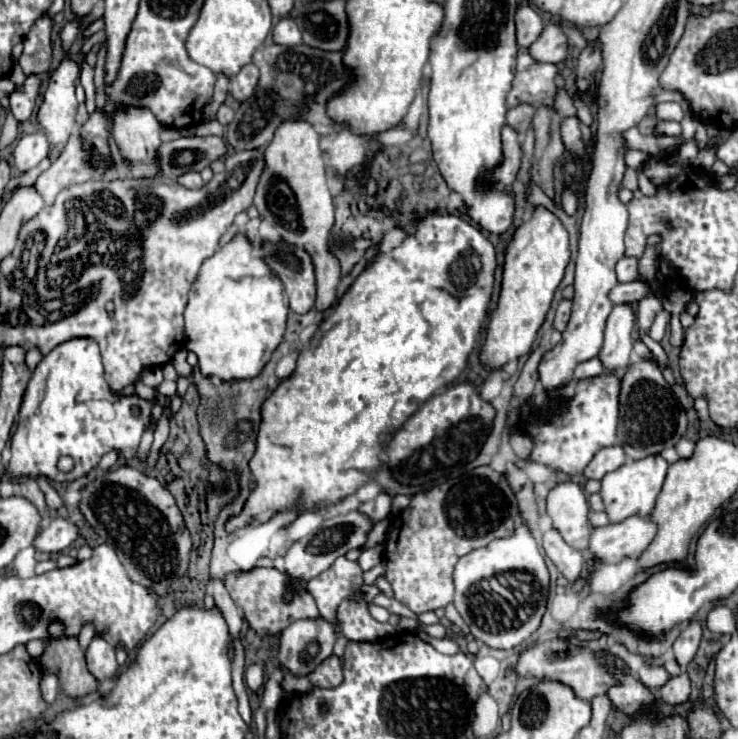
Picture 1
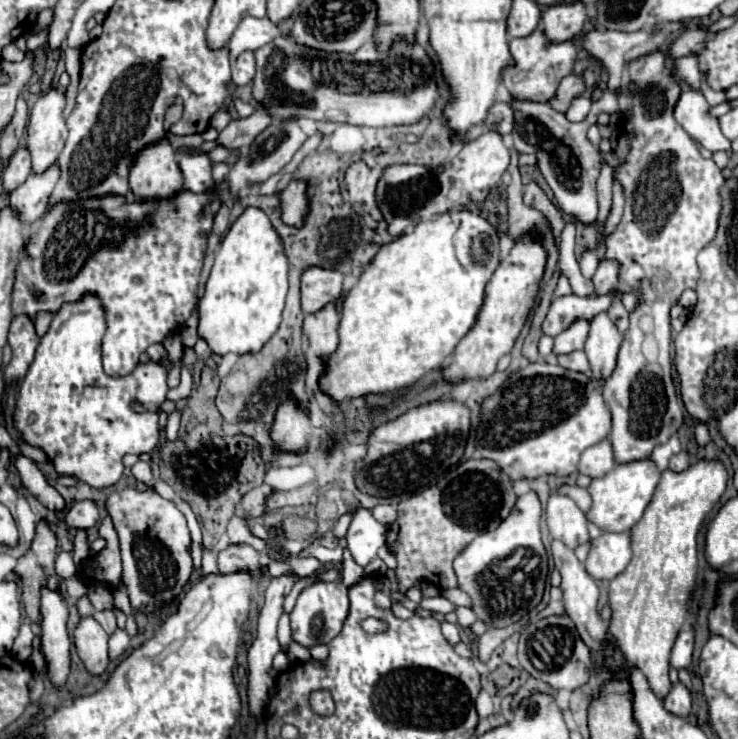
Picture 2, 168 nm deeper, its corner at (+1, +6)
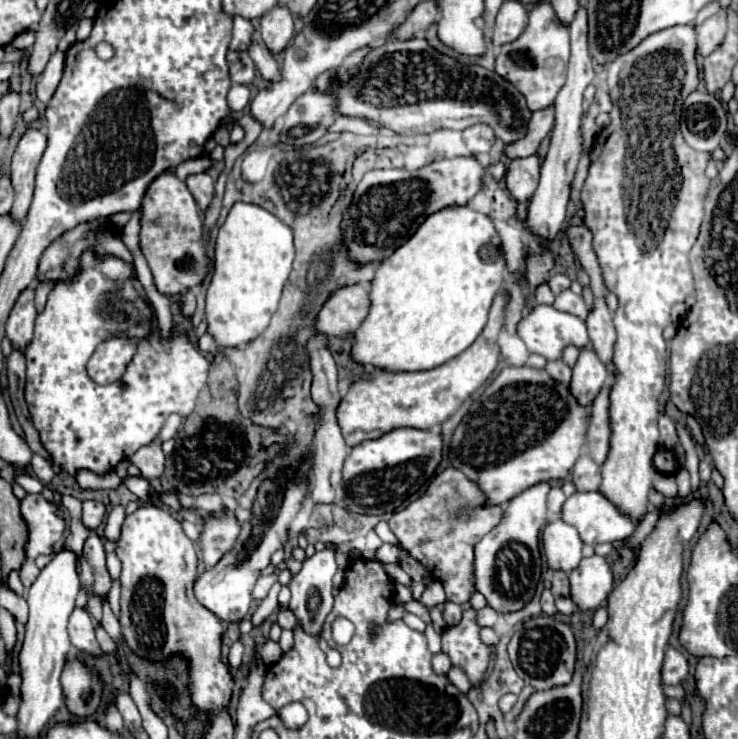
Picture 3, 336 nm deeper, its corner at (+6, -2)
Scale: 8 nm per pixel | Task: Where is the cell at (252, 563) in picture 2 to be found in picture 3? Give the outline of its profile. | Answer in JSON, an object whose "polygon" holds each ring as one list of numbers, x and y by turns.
{"polygon":[[211,516,201,534,201,546,203,546,203,562,205,566,215,566,231,546,235,546,239,536,239,522,235,516]]}

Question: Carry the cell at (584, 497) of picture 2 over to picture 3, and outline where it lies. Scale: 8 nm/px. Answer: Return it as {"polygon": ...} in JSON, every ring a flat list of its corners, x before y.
{"polygon":[[559,486,551,488,551,492,549,492,549,500,547,500,547,510,549,510,551,514,559,516,561,510,563,510,563,502,565,502,565,500,567,500,567,496,563,494,563,490,561,490]]}

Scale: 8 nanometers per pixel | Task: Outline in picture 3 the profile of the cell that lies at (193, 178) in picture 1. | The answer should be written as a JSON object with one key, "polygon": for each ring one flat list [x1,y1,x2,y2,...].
{"polygon":[[199,172,199,174,187,176,185,182,187,182,187,188,193,194,199,210,203,212,209,206,211,198,213,198,213,184,215,184,215,180,207,172]]}

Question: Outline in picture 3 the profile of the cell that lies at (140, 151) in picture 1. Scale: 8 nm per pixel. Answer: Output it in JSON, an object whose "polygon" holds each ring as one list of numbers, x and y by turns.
{"polygon":[[165,170,147,188,139,212,139,246,153,272,157,290,171,296,201,284,207,276,209,258,205,256,205,244,201,240,201,214,185,182,179,180,173,170]]}

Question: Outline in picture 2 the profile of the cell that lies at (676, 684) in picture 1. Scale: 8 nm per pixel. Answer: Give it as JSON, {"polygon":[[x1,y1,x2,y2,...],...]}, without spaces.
{"polygon":[[676,684,676,686,672,686,670,694,666,696,664,708,674,716,686,718,690,714,690,702,692,702,690,690,684,684]]}

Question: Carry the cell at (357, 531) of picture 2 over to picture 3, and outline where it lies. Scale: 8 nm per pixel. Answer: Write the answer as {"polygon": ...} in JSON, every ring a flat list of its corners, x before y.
{"polygon":[[323,550,323,552,315,552,315,556,311,556,309,560,305,560,303,568,299,574,293,576,293,580,289,582,289,590,291,590,291,612,297,618,297,624,311,636,321,638,323,632,323,624,327,614,333,608,333,574,337,570,337,562,335,562,335,550]]}

